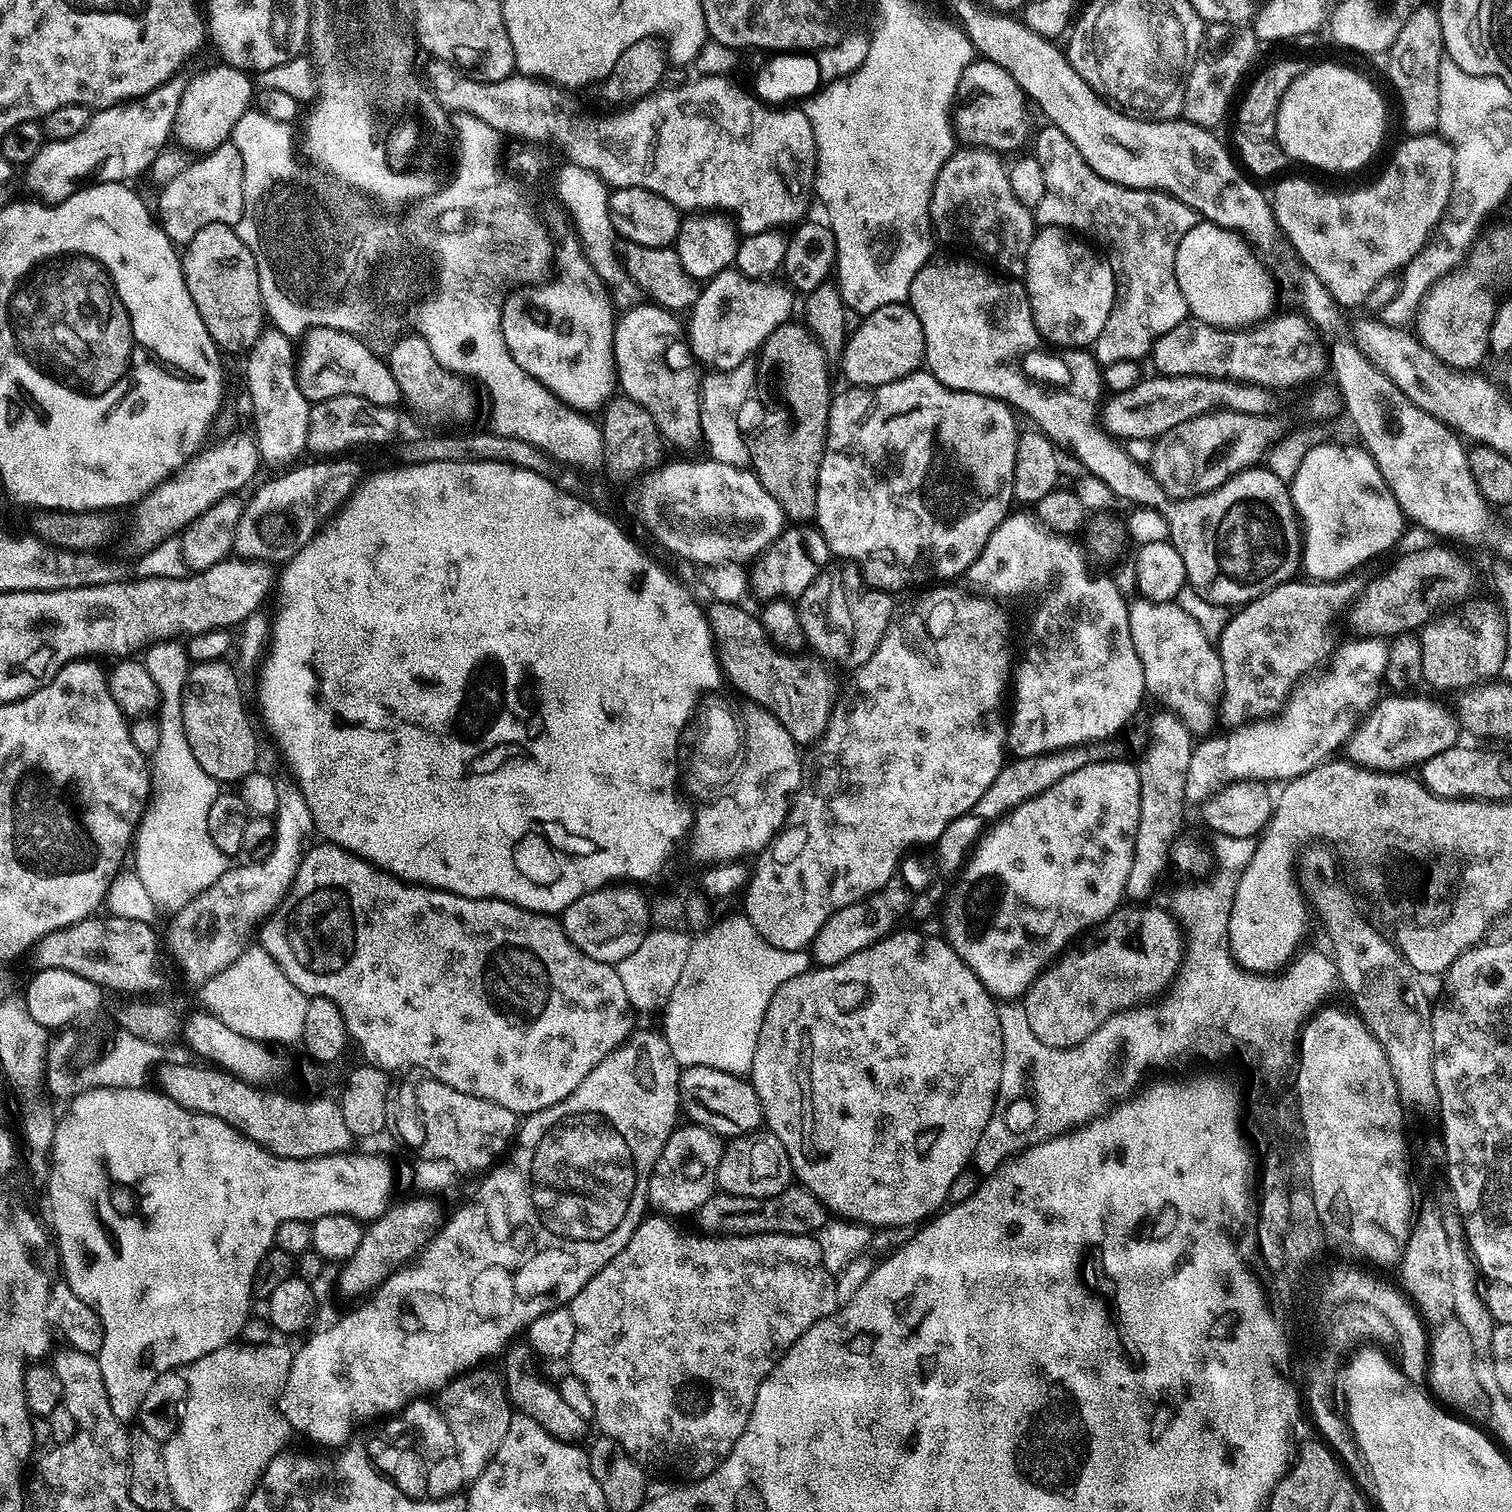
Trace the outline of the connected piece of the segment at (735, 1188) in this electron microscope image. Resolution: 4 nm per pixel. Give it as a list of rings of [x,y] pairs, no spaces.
[[[767,1130],[748,1132],[745,1136],[731,1137],[724,1145],[724,1153],[718,1162],[717,1189],[726,1194],[738,1194],[742,1198],[770,1198],[782,1194],[793,1183],[792,1159],[786,1154],[786,1146],[778,1142],[774,1133]]]

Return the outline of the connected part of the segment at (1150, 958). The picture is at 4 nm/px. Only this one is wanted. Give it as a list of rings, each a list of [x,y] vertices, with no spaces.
[[[1128,907],[1132,908],[1117,908],[1079,941],[1080,948],[1069,947],[1032,981],[1022,1003],[1026,1022],[1030,1022],[1030,1030],[1034,1030],[1034,1038],[1038,1038],[1038,1042],[1046,1042],[1046,1046],[1051,1048],[1073,1048],[1086,1042],[1086,1038],[1090,1038],[1090,1034],[1094,1034],[1094,1030],[1098,1030],[1098,1026],[1110,1017],[1143,1005],[1171,989],[1186,953],[1186,936],[1180,921],[1171,911],[1163,912],[1160,908]]]

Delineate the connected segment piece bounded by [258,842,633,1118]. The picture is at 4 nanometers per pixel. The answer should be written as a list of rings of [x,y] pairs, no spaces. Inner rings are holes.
[[[316,842],[304,853],[298,874],[285,893],[284,900],[259,925],[258,944],[270,954],[270,958],[274,958],[274,962],[278,962],[282,974],[286,974],[286,978],[290,978],[290,982],[294,982],[294,986],[298,986],[305,996],[330,998],[336,1003],[338,1010],[342,1010],[351,1043],[360,1047],[364,1055],[361,1057],[367,1063],[389,1074],[395,1074],[399,1068],[421,1068],[433,1080],[441,1080],[446,1086],[454,1086],[454,1090],[462,1090],[471,1096],[493,1100],[498,1106],[506,1106],[506,1110],[524,1118],[562,1102],[562,1098],[578,1090],[582,1078],[586,1078],[586,1074],[590,1074],[598,1062],[623,1044],[633,1027],[628,1017],[630,1007],[625,989],[616,967],[587,957],[578,946],[572,944],[555,915],[531,912],[501,900],[475,900],[444,892],[440,888],[409,884],[407,880],[399,880],[389,872],[383,872],[375,864],[339,848],[337,844]]]

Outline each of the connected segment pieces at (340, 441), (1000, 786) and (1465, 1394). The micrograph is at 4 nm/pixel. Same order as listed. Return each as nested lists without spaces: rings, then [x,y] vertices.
[[[357,396],[326,398],[312,404],[309,412],[307,451],[313,452],[316,458],[336,458],[347,453],[344,452],[347,448],[356,448],[359,444],[388,444],[400,432],[400,416],[396,408],[378,406]]]
[[[1080,745],[1076,748],[1066,748],[1060,752],[1048,753],[1045,756],[1024,756],[1021,758],[1012,758],[1005,763],[1003,770],[990,782],[986,794],[978,798],[974,812],[980,815],[987,822],[996,822],[1001,817],[1013,812],[1022,802],[1030,802],[1038,798],[1054,782],[1062,782],[1066,774],[1074,774],[1074,770],[1082,770],[1082,766],[1090,766],[1094,762],[1113,759],[1114,752],[1108,749],[1108,746]]]
[[[1453,1318],[1435,1325],[1428,1349],[1427,1383],[1432,1383],[1431,1391],[1449,1409],[1480,1422],[1480,1419],[1483,1421],[1488,1414],[1488,1395],[1486,1390],[1482,1390],[1482,1382],[1478,1382],[1478,1377],[1474,1374],[1474,1358],[1474,1346],[1471,1345],[1470,1336],[1462,1322]]]

